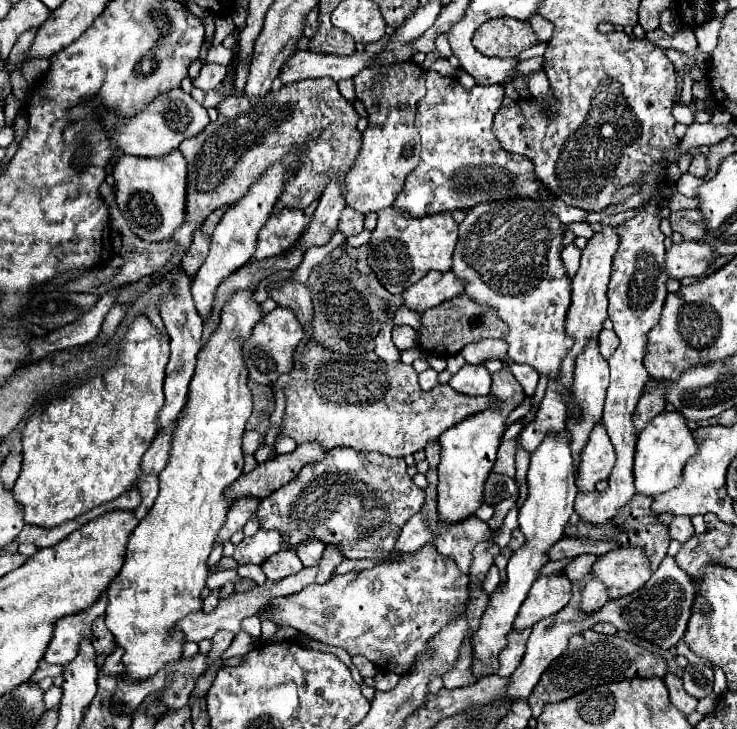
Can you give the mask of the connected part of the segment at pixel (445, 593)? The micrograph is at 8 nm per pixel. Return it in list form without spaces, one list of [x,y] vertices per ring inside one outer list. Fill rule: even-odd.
[[[425,544],[419,552],[399,554],[393,560],[385,560],[371,570],[351,570],[347,574],[333,576],[333,580],[329,580],[327,584],[307,586],[295,596],[271,600],[271,604],[267,604],[259,618],[269,618],[275,624],[291,626],[307,634],[311,640],[329,646],[339,646],[347,650],[351,656],[365,656],[377,668],[403,676],[415,662],[415,656],[427,650],[427,640],[435,636],[443,626],[449,624],[449,620],[453,620],[463,610],[467,602],[467,586],[469,576],[463,574],[453,560],[439,554],[435,546]]]

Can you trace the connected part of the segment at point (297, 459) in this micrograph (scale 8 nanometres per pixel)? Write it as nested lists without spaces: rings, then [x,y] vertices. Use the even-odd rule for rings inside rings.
[[[317,442],[299,444],[289,454],[277,454],[275,458],[259,464],[253,472],[239,476],[239,480],[235,480],[235,484],[231,486],[231,500],[237,500],[241,496],[255,496],[263,500],[283,484],[289,484],[303,466],[321,462],[325,456],[327,450]]]

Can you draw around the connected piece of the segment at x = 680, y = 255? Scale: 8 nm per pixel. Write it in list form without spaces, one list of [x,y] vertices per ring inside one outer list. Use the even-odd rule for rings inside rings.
[[[681,242],[673,244],[667,250],[665,262],[667,262],[667,274],[669,278],[703,278],[707,276],[707,270],[715,264],[717,252],[709,244],[701,242]]]

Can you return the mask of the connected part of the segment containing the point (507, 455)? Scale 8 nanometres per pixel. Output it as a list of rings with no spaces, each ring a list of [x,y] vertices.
[[[517,420],[513,422],[505,434],[503,434],[503,440],[501,440],[501,446],[499,446],[499,452],[497,452],[497,462],[493,466],[493,470],[497,474],[507,474],[507,476],[515,476],[515,448],[517,448],[517,436],[519,432],[523,430],[523,420]]]

